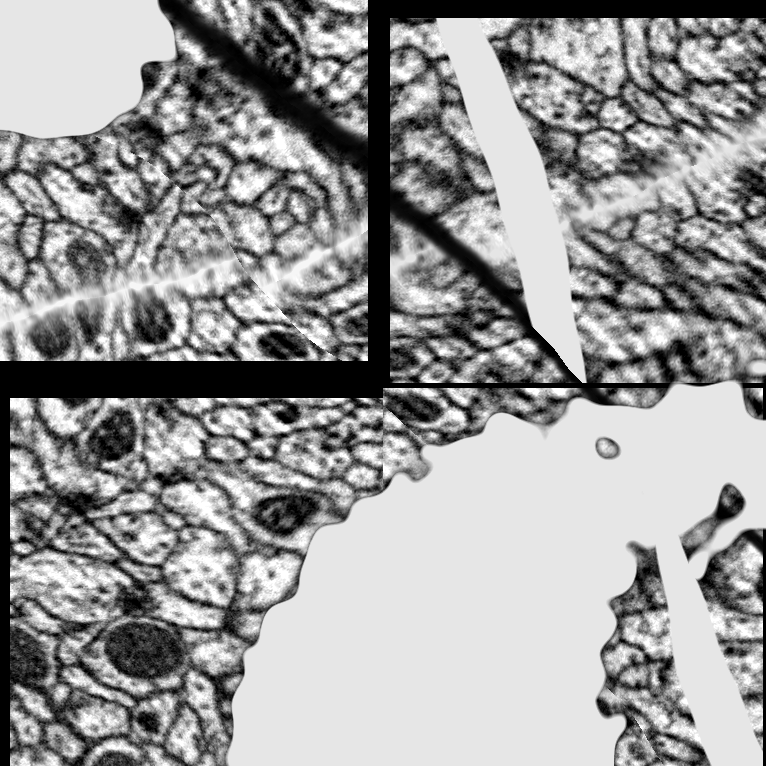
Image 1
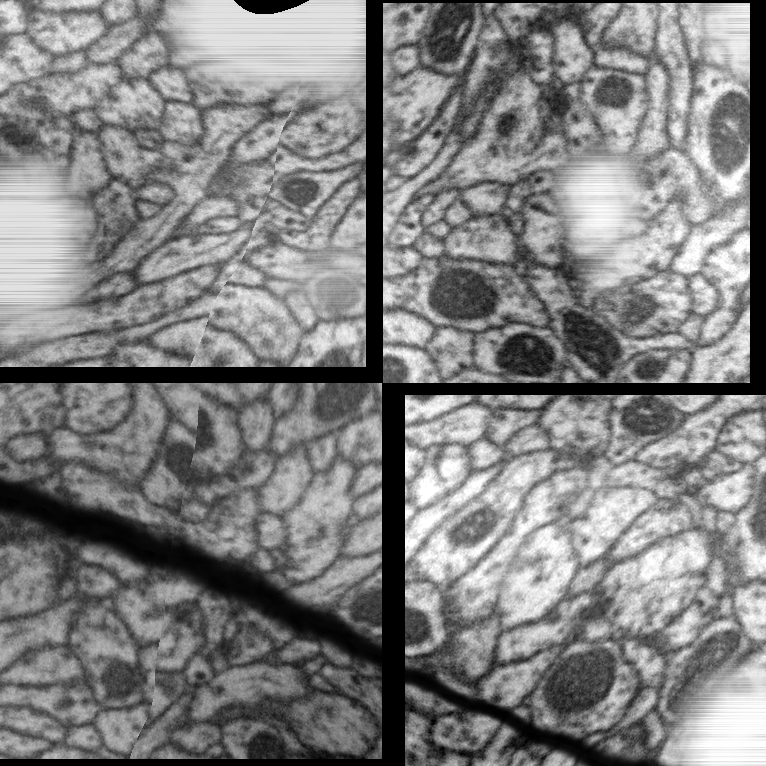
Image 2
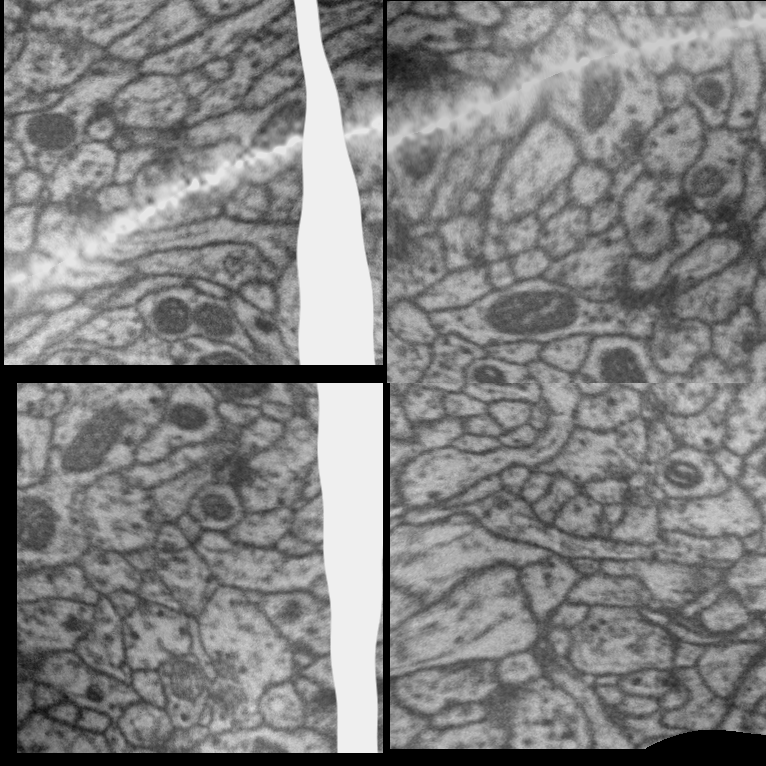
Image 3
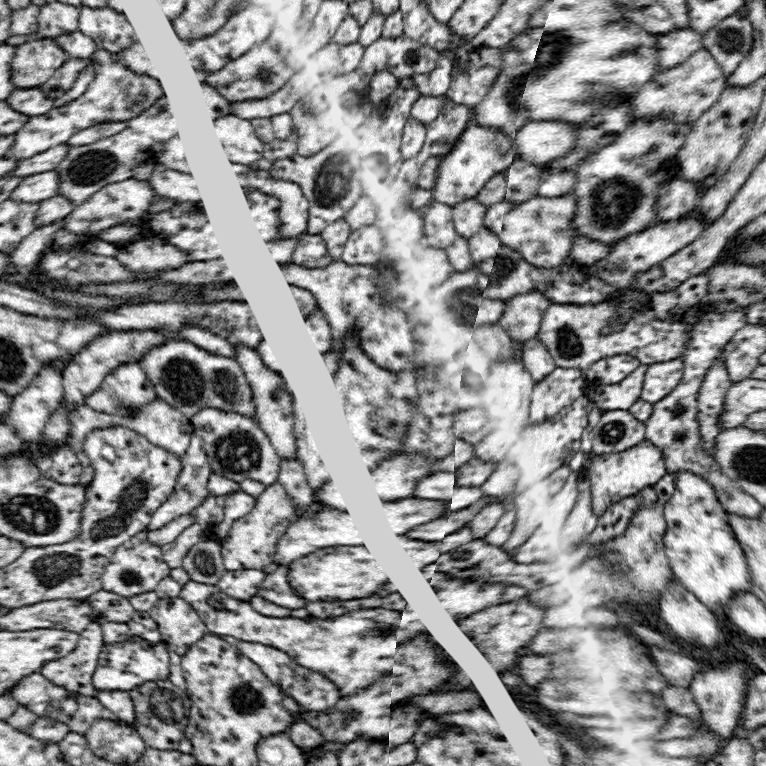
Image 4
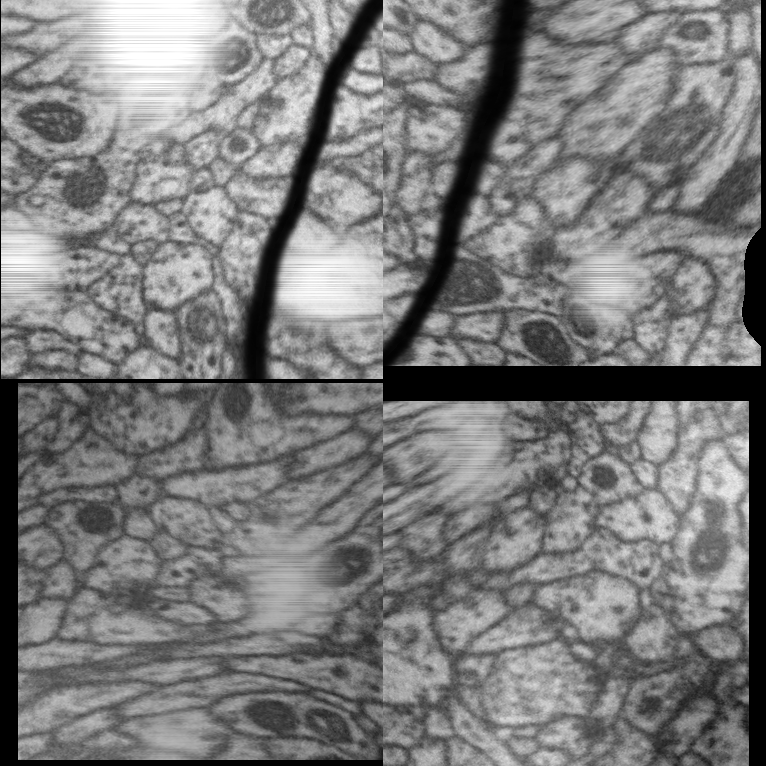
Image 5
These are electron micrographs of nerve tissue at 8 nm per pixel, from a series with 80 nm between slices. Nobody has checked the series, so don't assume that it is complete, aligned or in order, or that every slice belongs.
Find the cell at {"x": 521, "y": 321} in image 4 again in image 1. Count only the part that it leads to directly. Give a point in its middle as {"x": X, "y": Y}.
{"x": 212, "y": 328}

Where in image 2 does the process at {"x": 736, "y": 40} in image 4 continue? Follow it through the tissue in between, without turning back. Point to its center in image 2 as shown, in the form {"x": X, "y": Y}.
{"x": 617, "y": 101}

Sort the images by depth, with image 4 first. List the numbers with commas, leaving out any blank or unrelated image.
4, 3, 5, 2, 1

